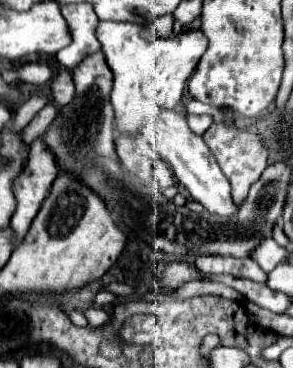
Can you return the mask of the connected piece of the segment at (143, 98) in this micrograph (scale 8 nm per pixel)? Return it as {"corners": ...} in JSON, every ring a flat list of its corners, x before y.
{"corners":[[101,20,97,24,97,40,101,42,101,50,115,76,111,104,115,110,117,128,125,134,137,134,139,126,153,116,155,104,161,108,175,108,175,104,179,104,187,80,193,76,209,46,209,40,201,30,185,30,167,38,147,38,147,28,133,22,115,20]]}

